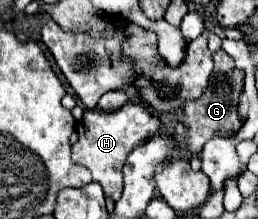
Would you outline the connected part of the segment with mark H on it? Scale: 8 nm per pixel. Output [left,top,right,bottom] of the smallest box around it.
[72,102,160,202]

